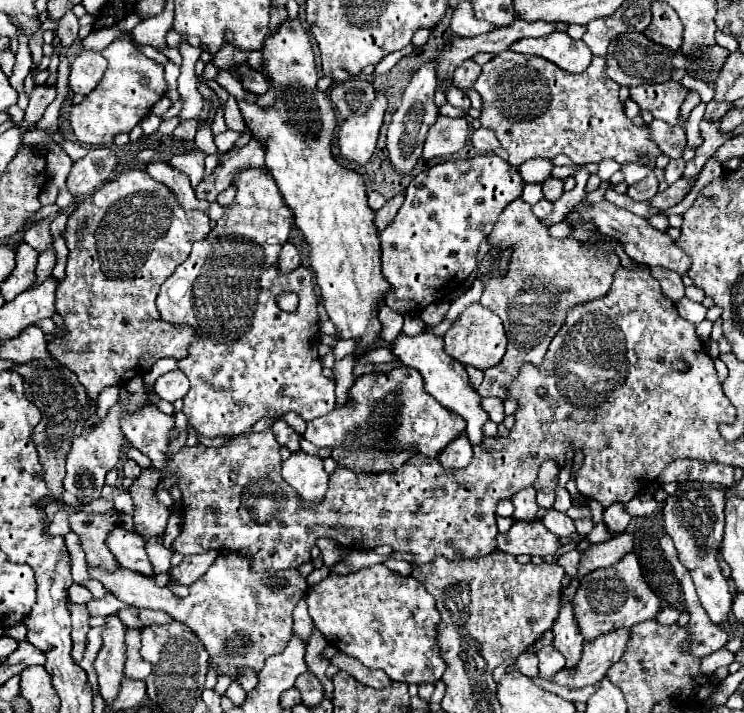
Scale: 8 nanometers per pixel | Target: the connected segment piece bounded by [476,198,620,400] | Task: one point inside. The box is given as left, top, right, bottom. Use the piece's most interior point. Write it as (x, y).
(546, 277)

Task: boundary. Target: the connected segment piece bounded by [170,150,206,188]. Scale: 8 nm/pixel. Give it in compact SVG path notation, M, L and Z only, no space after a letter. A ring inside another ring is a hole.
M194 150L194 152L186 152L186 154L174 156L170 160L170 164L174 168L178 168L180 172L184 172L190 178L192 186L196 188L200 184L200 180L204 178L204 158L206 156L200 150Z

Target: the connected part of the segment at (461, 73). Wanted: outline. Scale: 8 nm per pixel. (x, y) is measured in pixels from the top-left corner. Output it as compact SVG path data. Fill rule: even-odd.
M466 60L456 72L454 72L454 86L456 88L472 88L474 80L480 76L480 66L474 60Z

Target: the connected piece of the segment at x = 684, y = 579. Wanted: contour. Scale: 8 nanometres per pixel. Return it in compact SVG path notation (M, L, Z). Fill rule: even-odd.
M664 535L658 540L658 546L662 548L662 552L671 564L675 577L682 588L682 594L684 595L686 610L690 615L688 622L688 630L692 634L692 646L690 646L690 652L698 658L708 656L720 648L726 646L728 642L728 634L726 630L721 628L718 624L714 624L708 614L704 612L704 608L700 606L700 600L696 596L696 589L690 572L687 568L684 568L684 564L678 560L678 554L676 554L676 548L670 536Z

